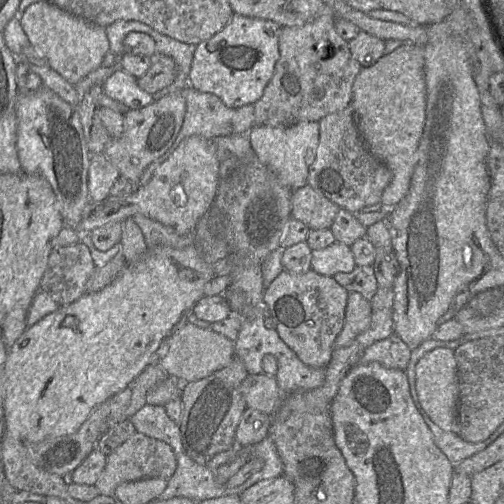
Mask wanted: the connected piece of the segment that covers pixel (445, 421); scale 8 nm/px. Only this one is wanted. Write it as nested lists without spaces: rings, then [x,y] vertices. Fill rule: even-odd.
[[[445,347],[433,349],[418,361],[415,371],[416,391],[424,412],[441,429],[458,434],[459,382],[454,350]]]

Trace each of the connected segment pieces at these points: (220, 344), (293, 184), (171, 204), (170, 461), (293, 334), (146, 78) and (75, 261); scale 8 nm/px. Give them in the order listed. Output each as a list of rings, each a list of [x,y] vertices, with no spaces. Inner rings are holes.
[[[187,322],[182,328],[168,335],[167,340],[165,338],[165,346],[163,339],[155,361],[150,363],[130,384],[132,396],[125,410],[125,417],[129,419],[145,406],[148,392],[167,376],[173,376],[183,383],[197,381],[229,365],[234,356],[234,343],[228,338],[210,329],[203,329]]]
[[[303,121],[287,127],[253,125],[247,135],[258,159],[277,175],[282,184],[293,191],[307,184],[308,169],[319,143],[318,121]]]
[[[190,136],[184,139],[154,172],[146,185],[139,186],[138,190],[126,197],[108,197],[102,202],[91,203],[83,212],[78,227],[80,233],[90,233],[101,226],[124,222],[136,214],[142,214],[161,224],[172,227],[179,234],[192,234],[199,220],[210,210],[218,185],[218,158],[212,139],[201,136]]]
[[[135,432],[113,452],[107,455],[106,465],[94,484],[100,494],[114,496],[115,489],[124,482],[143,478],[162,478],[168,480],[177,467],[172,448],[164,441]]]
[[[310,269],[305,274],[283,270],[264,290],[267,303],[276,322],[276,330],[299,359],[314,368],[326,368],[334,343],[343,329],[349,292],[334,277],[324,276]]]
[[[154,54],[145,75],[137,78],[138,86],[149,94],[155,94],[172,85],[177,68],[174,60],[165,55]]]
[[[84,243],[56,247],[49,255],[40,290],[60,306],[68,305],[87,293],[86,284],[95,269]]]

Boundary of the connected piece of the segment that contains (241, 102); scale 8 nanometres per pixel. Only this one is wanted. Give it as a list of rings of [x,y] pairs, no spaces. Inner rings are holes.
[[[233,13],[222,30],[196,45],[188,84],[197,91],[216,95],[229,108],[254,104],[262,96],[279,59],[280,30],[273,21]]]

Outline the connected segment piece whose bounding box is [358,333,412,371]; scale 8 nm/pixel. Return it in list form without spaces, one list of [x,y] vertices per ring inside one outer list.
[[[394,333],[368,347],[358,363],[376,362],[387,368],[406,371],[411,352],[412,349]]]

